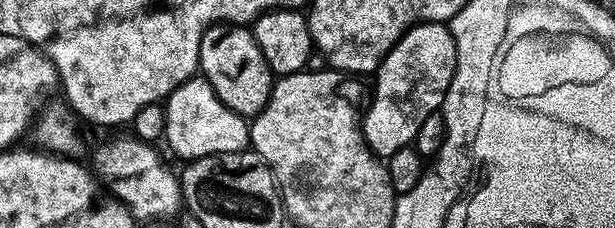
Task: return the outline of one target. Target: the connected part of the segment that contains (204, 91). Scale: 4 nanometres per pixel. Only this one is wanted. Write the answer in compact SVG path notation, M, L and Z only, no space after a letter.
M196 75L183 85L178 85L166 98L167 132L165 145L183 159L218 157L221 153L241 153L249 145L249 121L234 113L213 91L211 84Z

